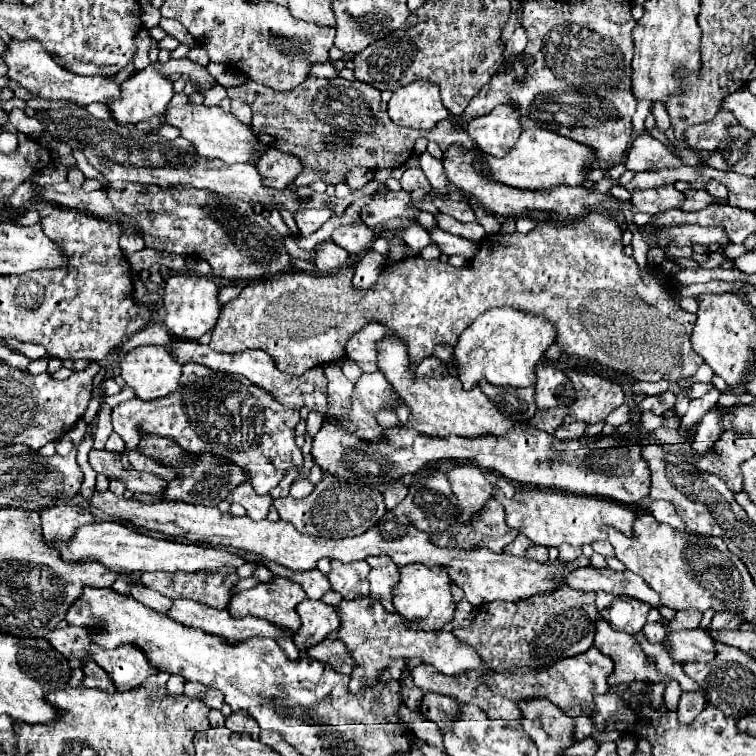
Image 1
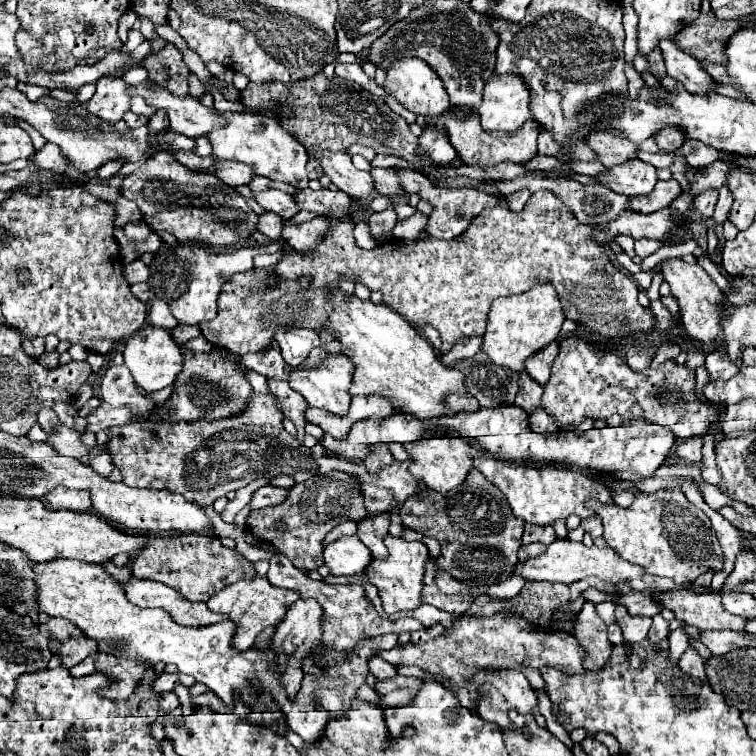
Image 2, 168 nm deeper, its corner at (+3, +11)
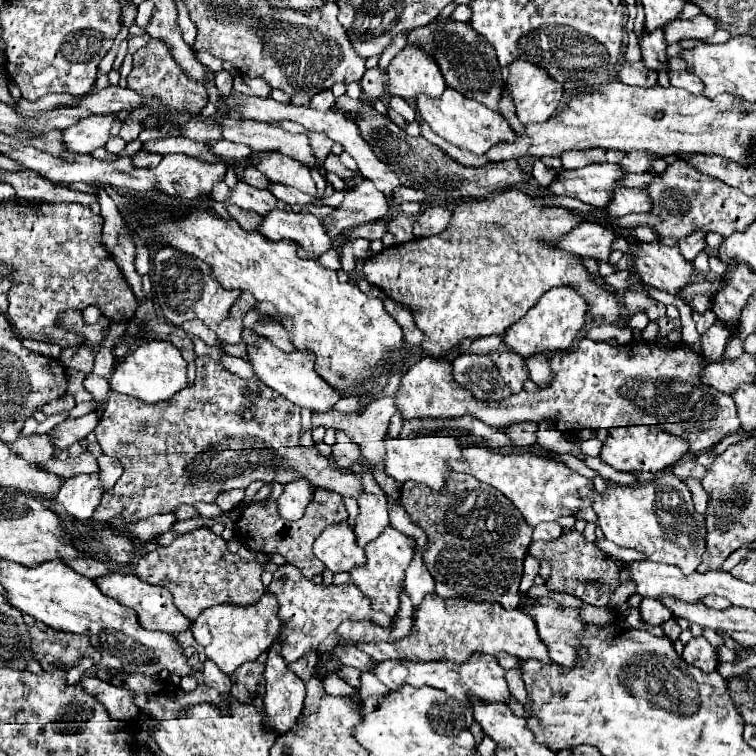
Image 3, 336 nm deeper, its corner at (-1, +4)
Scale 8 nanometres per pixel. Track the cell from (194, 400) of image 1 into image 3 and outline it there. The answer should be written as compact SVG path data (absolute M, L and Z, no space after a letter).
M94 412L80 418L68 418L50 430L52 446L56 450L68 450L70 444L86 438L90 432L94 432L96 426L98 426L98 416Z

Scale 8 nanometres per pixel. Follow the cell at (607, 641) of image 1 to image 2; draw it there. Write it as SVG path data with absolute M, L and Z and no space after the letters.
M586 601L582 607L582 615L578 615L578 625L574 625L572 633L580 645L586 649L586 669L600 671L610 661L614 645L608 639L608 625L598 617L596 605Z

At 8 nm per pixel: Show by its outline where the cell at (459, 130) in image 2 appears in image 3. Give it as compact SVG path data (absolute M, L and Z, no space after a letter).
M446 88L444 94L438 98L418 94L414 98L414 102L416 102L416 112L422 116L424 122L428 122L428 126L438 136L446 138L448 142L452 142L472 154L484 154L486 150L490 150L490 146L498 144L498 140L510 140L510 136L516 136L500 112L492 112L486 106L482 106L480 102L474 102L452 88Z

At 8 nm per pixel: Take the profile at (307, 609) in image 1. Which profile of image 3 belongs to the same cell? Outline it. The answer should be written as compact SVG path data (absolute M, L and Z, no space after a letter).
M274 642L268 650L264 678L264 728L282 736L296 724L302 712L306 686L294 672L290 672L286 660L282 660L278 642Z

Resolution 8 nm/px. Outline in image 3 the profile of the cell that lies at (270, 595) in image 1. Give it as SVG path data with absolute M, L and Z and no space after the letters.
M266 592L262 600L250 608L236 604L210 606L194 620L192 626L194 640L224 674L232 674L244 662L256 660L262 652L266 652L274 644L274 632L278 632L278 616L274 616L274 596L270 596L270 592Z

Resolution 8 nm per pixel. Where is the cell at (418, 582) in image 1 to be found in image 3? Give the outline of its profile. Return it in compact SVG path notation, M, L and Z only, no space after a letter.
M392 526L384 528L382 534L370 542L366 546L366 564L360 568L352 568L348 574L352 578L352 582L372 600L372 608L374 610L382 610L388 616L396 616L398 612L398 592L400 592L400 584L404 582L404 570L408 568L412 554L416 550L416 542L404 534L400 534L398 530L394 530Z

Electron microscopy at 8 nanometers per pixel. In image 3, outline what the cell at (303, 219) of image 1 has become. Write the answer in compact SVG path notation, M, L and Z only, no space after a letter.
M238 182L236 188L230 190L224 204L226 206L236 204L242 210L252 210L252 212L262 214L262 212L270 212L270 208L276 208L276 198L268 190L254 188L254 186L248 186L244 182Z

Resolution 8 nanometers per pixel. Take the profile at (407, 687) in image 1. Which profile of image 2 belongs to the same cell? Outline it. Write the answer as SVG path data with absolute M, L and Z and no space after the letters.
M378 655L370 659L370 671L372 671L372 675L374 675L376 679L392 679L392 677L398 675L396 669L394 669L394 665L390 665L388 661L384 661L384 659L378 657Z

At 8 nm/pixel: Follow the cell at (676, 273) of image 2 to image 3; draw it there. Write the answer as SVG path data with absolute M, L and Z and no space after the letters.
M638 242L630 256L634 260L632 270L638 276L642 286L652 286L652 288L658 288L658 290L664 290L664 292L670 292L670 294L678 296L678 292L686 284L694 282L692 264L682 258L678 246L664 246L660 242Z

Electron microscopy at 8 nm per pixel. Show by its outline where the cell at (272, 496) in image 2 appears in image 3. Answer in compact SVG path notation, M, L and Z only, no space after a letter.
M306 478L286 484L282 496L278 498L280 516L286 518L286 520L302 518L302 514L304 514L308 502L312 500L314 492L316 492L316 486L312 486Z

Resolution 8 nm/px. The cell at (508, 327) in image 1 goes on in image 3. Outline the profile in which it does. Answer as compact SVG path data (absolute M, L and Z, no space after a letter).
M558 286L550 288L536 306L528 310L528 314L522 316L516 324L512 324L504 336L504 346L512 352L518 352L522 358L540 354L540 352L554 352L554 350L566 350L574 344L576 336L586 326L586 300L570 286Z

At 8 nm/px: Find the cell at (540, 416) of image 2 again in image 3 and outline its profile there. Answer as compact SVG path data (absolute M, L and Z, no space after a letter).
M520 422L506 426L506 434L514 446L534 446L536 444L536 430L534 422Z

